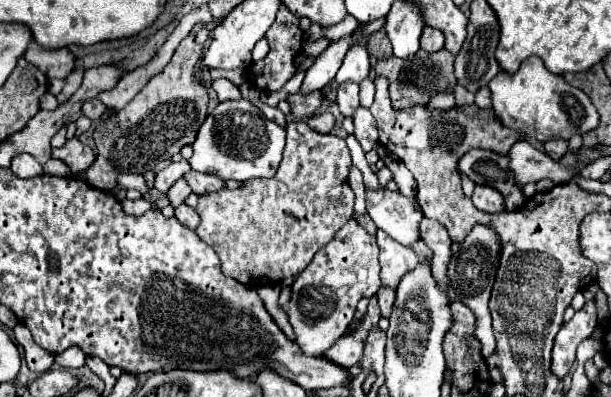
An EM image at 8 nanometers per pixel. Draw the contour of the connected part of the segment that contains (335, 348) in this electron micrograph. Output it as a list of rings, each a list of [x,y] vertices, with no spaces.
[[[370,297],[370,305],[368,305],[368,311],[366,315],[360,319],[360,323],[350,329],[346,335],[342,335],[328,351],[326,351],[326,359],[334,361],[336,365],[342,365],[342,367],[352,367],[356,365],[362,355],[364,355],[364,343],[366,343],[366,337],[368,333],[372,331],[372,327],[378,325],[380,321],[380,309],[378,309],[378,297]]]

